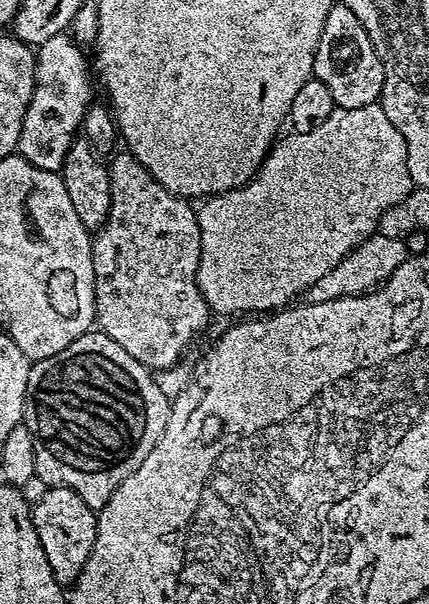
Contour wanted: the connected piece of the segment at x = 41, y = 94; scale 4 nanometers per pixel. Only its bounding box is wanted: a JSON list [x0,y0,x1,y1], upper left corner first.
[18,33,94,171]

